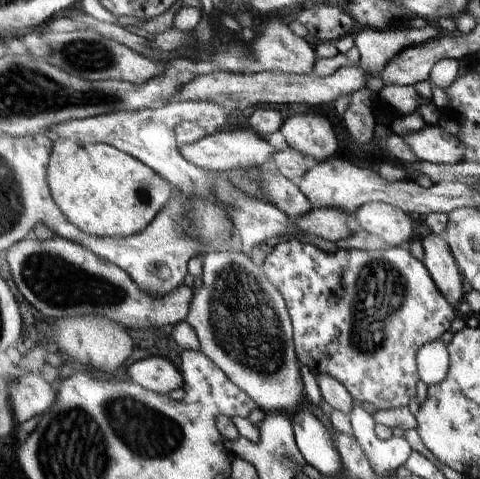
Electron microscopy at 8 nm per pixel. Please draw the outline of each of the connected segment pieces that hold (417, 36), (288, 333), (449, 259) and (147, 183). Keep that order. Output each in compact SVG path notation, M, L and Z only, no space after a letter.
M405 24L392 26L392 28L386 30L358 28L358 32L354 37L354 42L360 55L359 66L365 74L364 90L374 91L376 94L380 93L386 85L382 80L381 73L384 68L386 68L386 65L391 62L392 58L396 57L397 54L405 48L430 42L434 40L436 36L438 36L438 31L436 31L431 24L421 29L414 29Z
M218 249L206 252L200 259L202 286L192 288L193 297L185 320L197 334L200 351L266 413L278 411L285 414L298 410L304 400L303 380L295 353L293 326L282 293L249 255Z
M430 233L421 240L424 258L421 260L428 269L438 292L450 306L457 307L464 300L463 276L459 266L442 234Z
M51 135L52 148L50 151L50 160L47 170L47 183L53 196L54 202L59 206L62 214L66 215L66 218L73 224L76 225L80 230L86 231L88 234L97 237L120 237L124 238L130 235L138 234L142 232L149 224L154 220L154 217L166 206L167 202L171 199L171 194L174 192L174 188L171 184L164 180L161 176L158 176L151 168L148 168L143 162L140 162L137 158L114 148L113 146L104 143L90 143L81 144L75 143L70 139L55 137Z

